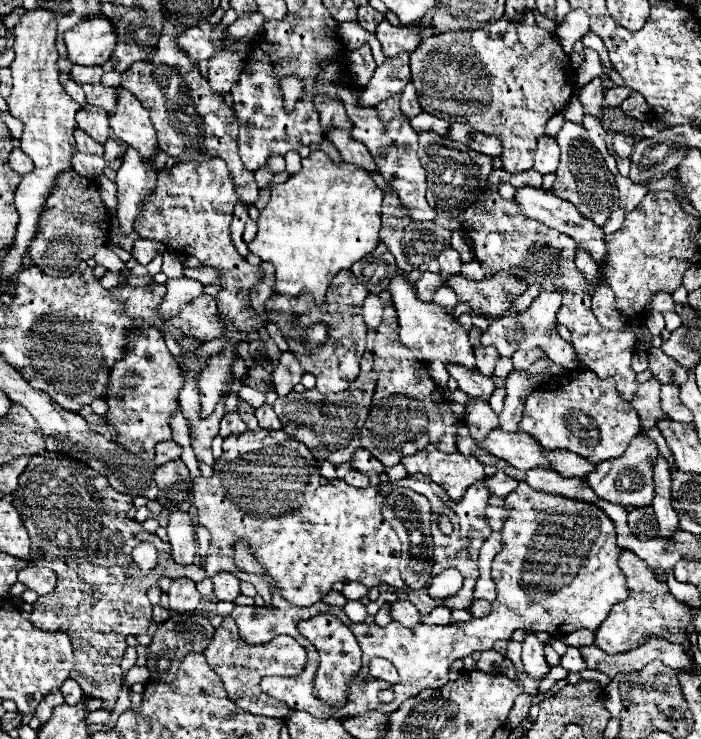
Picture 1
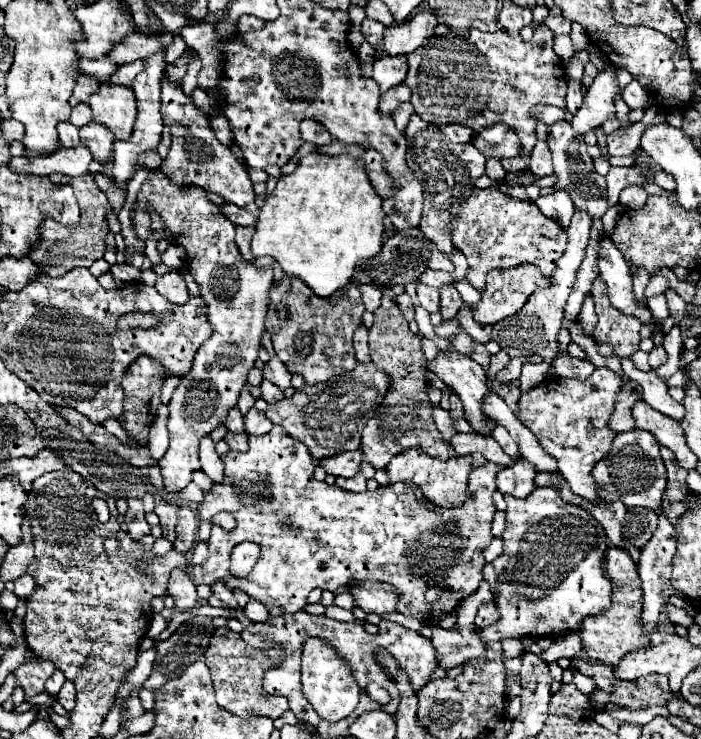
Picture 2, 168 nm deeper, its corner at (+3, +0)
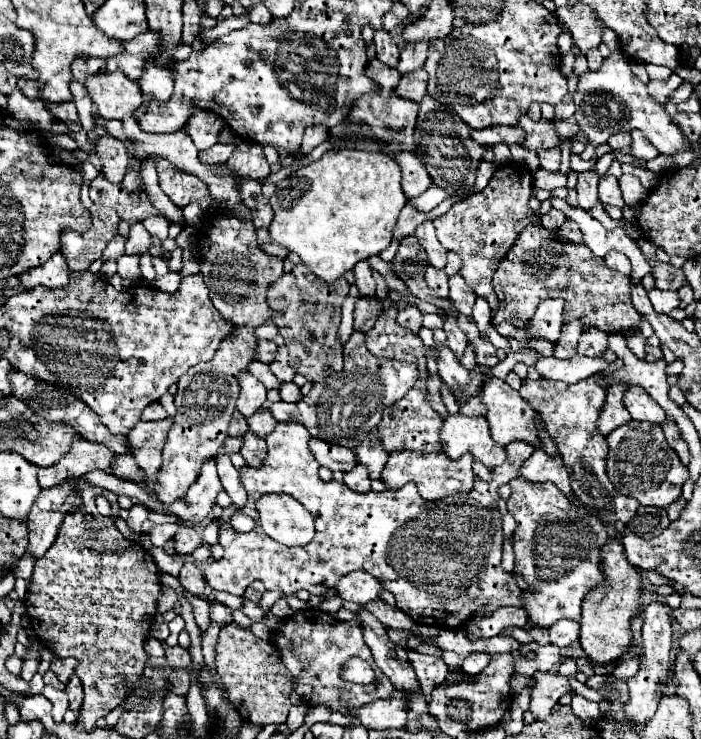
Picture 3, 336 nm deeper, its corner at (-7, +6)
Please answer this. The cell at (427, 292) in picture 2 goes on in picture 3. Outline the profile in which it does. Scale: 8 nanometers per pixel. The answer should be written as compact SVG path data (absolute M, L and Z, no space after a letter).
M428 266L424 278L426 278L428 288L430 288L436 296L440 296L440 298L448 298L450 290L448 290L448 276L446 276L444 270L438 270L438 268Z

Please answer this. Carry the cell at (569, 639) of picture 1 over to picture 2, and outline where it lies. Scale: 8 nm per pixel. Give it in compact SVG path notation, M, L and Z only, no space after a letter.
M572 634L566 640L554 640L554 644L546 652L540 654L540 660L546 662L546 664L550 664L550 662L556 662L560 658L574 658L580 652L582 652L580 636Z

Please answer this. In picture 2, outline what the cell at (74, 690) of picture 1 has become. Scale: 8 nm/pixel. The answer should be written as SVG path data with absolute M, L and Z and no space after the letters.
M70 680L64 682L62 690L58 692L58 702L64 706L64 710L72 710L74 708L74 700L76 700L76 690L74 690L74 684Z

